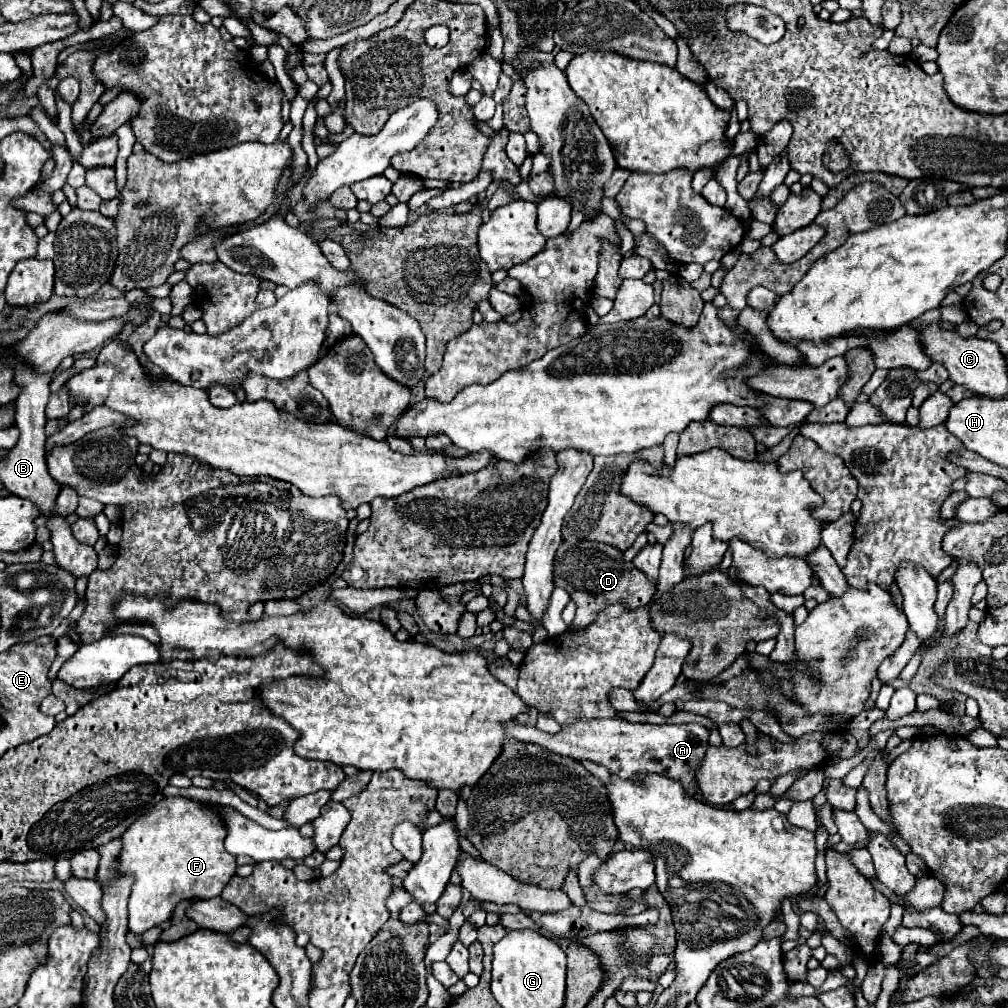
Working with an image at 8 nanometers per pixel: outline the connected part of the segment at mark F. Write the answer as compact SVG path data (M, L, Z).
M171 796L157 802L143 818L135 820L133 826L123 834L123 852L119 858L119 872L133 874L135 884L129 898L129 930L133 934L143 934L145 930L167 922L173 914L173 908L181 900L189 898L213 898L219 896L225 884L235 876L235 856L223 850L223 820L215 810L203 808L203 802L191 800L185 796Z

